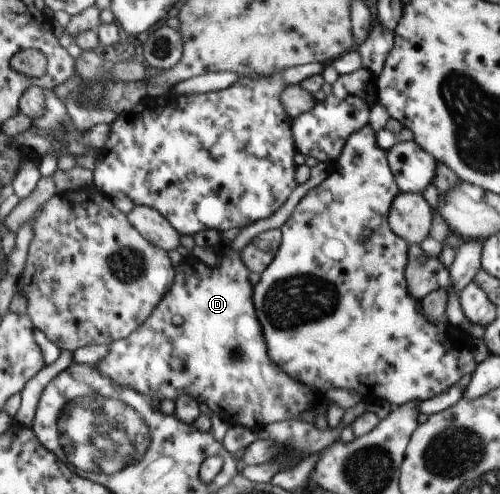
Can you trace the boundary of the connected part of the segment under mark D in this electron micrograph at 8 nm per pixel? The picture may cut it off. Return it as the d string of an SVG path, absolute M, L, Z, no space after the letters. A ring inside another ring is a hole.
M229 248L229 252L223 254L223 256L219 258L220 261L215 266L210 267L197 259L195 255L188 254L175 266L173 284L171 284L169 290L167 290L163 298L159 301L159 304L153 309L151 316L149 316L139 328L136 328L131 335L127 336L127 338L112 342L108 346L107 355L101 359L98 364L95 364L95 368L99 368L105 377L112 378L113 381L119 382L119 384L129 389L136 390L143 396L148 396L150 400L152 400L151 398L159 398L161 401L173 400L175 402L181 395L187 395L193 397L198 404L207 404L211 414L219 415L230 426L241 425L249 430L256 430L256 432L259 432L262 427L266 427L268 424L297 418L304 410L311 409L319 394L312 388L301 384L300 381L296 381L287 374L283 368L275 364L274 361L268 357L263 329L256 315L253 300L254 287L251 286L248 279L250 270L245 266L241 256L241 251Z

